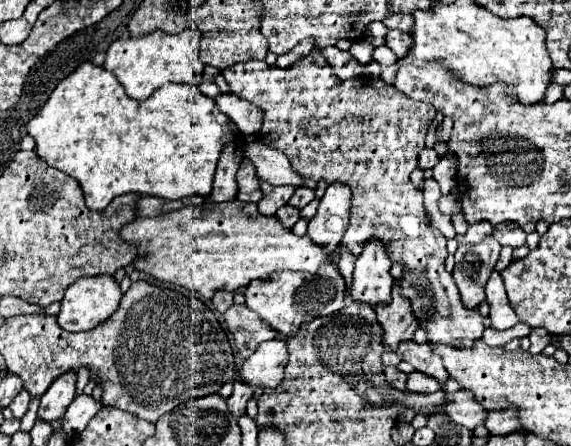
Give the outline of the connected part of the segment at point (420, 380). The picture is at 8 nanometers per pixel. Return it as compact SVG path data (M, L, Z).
M417 371L407 375L407 383L405 383L407 393L435 393L439 389L441 389L441 383L429 375L423 375Z

